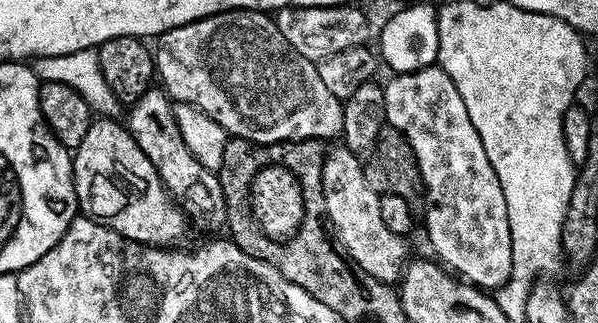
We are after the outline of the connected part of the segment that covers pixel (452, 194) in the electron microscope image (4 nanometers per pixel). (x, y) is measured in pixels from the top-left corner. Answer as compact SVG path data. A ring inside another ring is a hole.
M440 66L394 74L389 78L391 80L382 88L384 120L389 127L404 134L414 151L418 172L422 175L424 200L426 196L426 236L434 247L433 255L463 281L483 290L501 288L509 280L512 270L508 206L504 202L500 178L484 150L484 142L480 142L480 134L476 134L476 126L472 126L472 118L468 118L464 98L460 98L460 90L456 90L456 82L452 82Z

